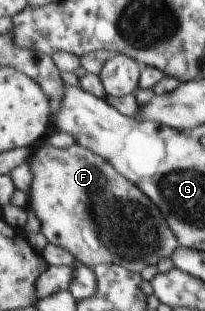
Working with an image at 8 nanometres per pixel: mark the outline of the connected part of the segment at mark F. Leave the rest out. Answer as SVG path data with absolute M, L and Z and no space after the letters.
M50 144L36 146L30 158L34 183L29 204L43 223L43 234L48 242L71 251L78 261L95 269L101 265L121 265L140 273L150 264L160 264L162 258L171 258L180 248L179 239L162 216L156 202L132 180L120 174L106 159L79 144L68 149Z

